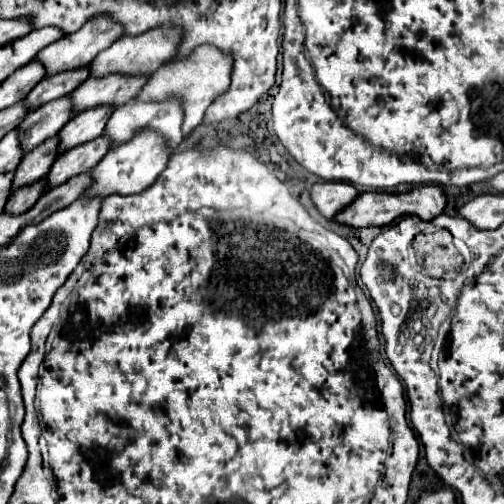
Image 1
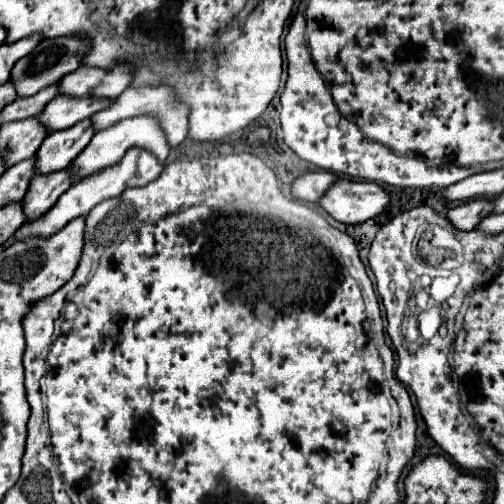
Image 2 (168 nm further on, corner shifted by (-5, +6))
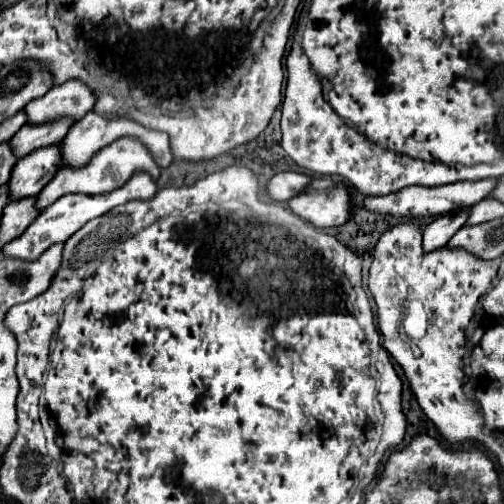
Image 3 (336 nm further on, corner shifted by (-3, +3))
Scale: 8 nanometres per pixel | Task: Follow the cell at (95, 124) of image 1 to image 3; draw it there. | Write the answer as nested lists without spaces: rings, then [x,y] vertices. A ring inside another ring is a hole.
[[[61,145],[41,147],[39,151],[33,151],[19,159],[15,165],[15,171],[11,171],[9,187],[13,199],[23,197],[35,197],[41,193],[41,189],[55,177],[55,173],[61,169]]]

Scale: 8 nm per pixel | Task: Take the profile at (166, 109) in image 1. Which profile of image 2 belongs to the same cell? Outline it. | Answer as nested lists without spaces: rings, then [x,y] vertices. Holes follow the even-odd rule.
[[[137,116],[137,118],[129,118],[129,120],[121,120],[119,124],[113,124],[107,130],[97,132],[91,142],[85,146],[85,150],[69,164],[69,174],[73,178],[73,182],[79,182],[87,176],[93,176],[105,168],[111,168],[113,164],[119,164],[121,158],[125,156],[125,152],[129,148],[143,148],[153,152],[153,156],[157,156],[157,160],[161,160],[161,164],[165,164],[165,158],[169,154],[169,144],[165,140],[165,134],[161,132],[161,126],[157,120],[149,118],[149,116]]]

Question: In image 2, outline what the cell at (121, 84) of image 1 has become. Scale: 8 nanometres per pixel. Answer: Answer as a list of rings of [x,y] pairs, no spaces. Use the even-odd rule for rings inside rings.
[[[57,96],[57,100],[51,100],[45,106],[45,112],[41,112],[39,120],[45,124],[47,132],[65,130],[75,126],[77,122],[89,118],[93,112],[99,112],[101,108],[107,108],[109,100],[97,100],[93,96],[89,98],[69,98],[69,96]]]

